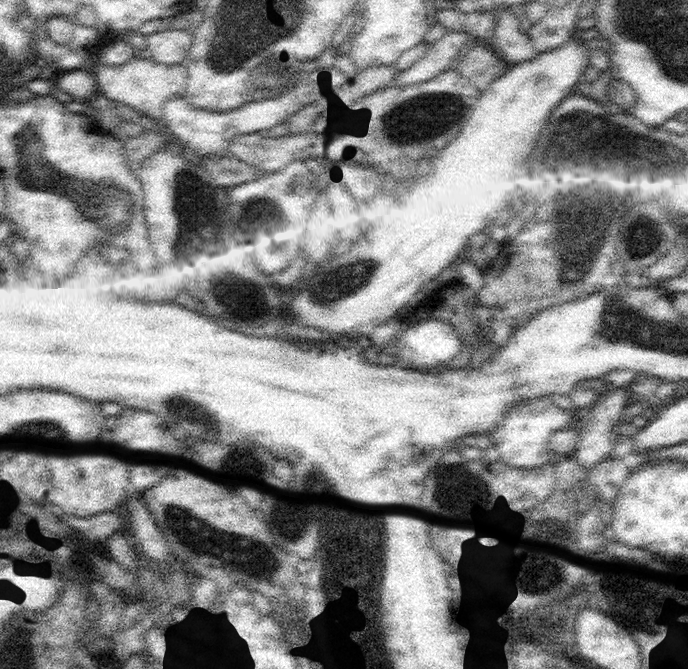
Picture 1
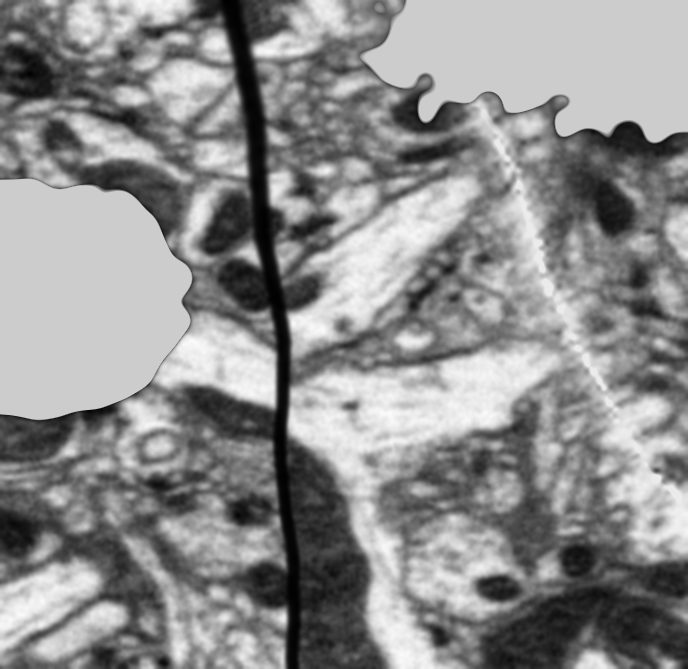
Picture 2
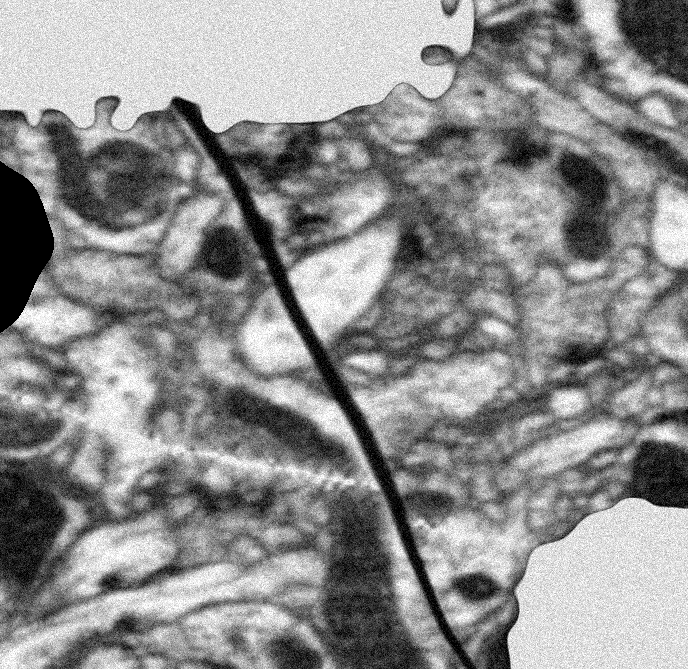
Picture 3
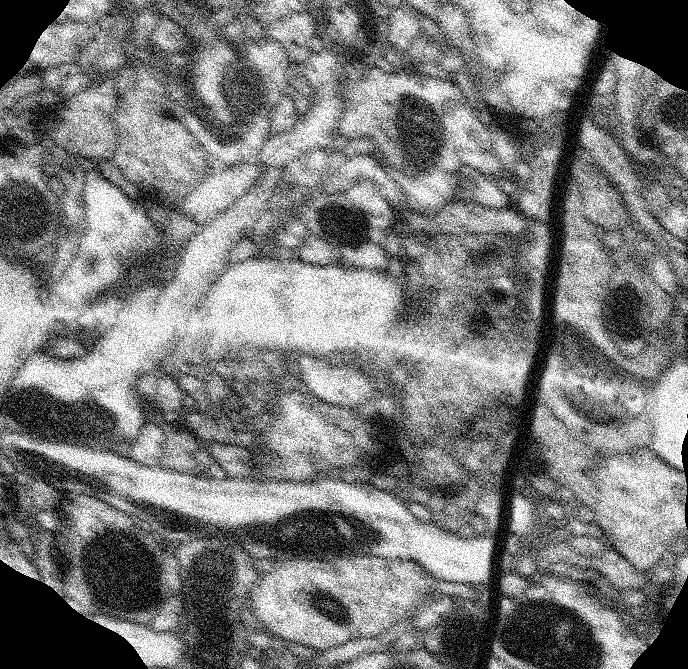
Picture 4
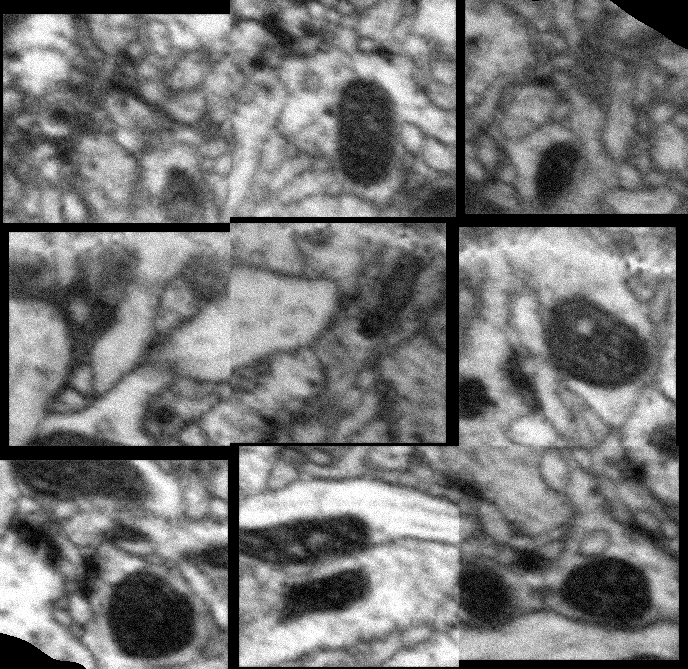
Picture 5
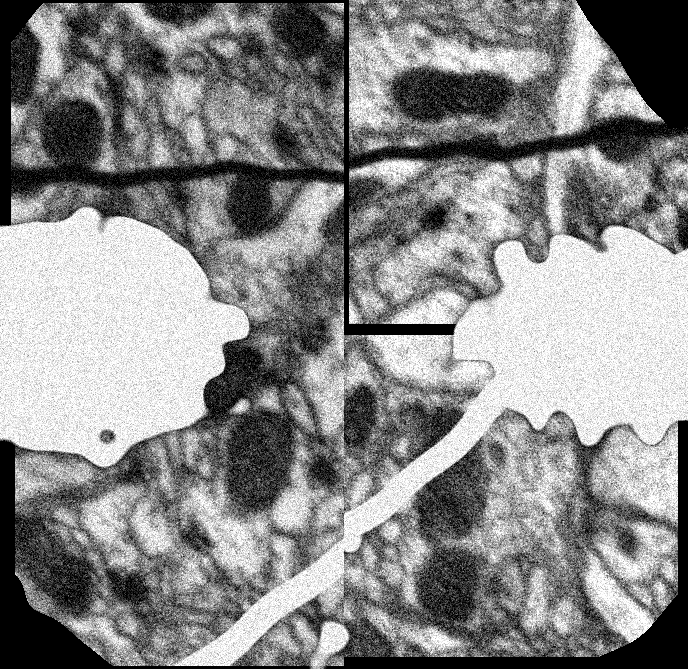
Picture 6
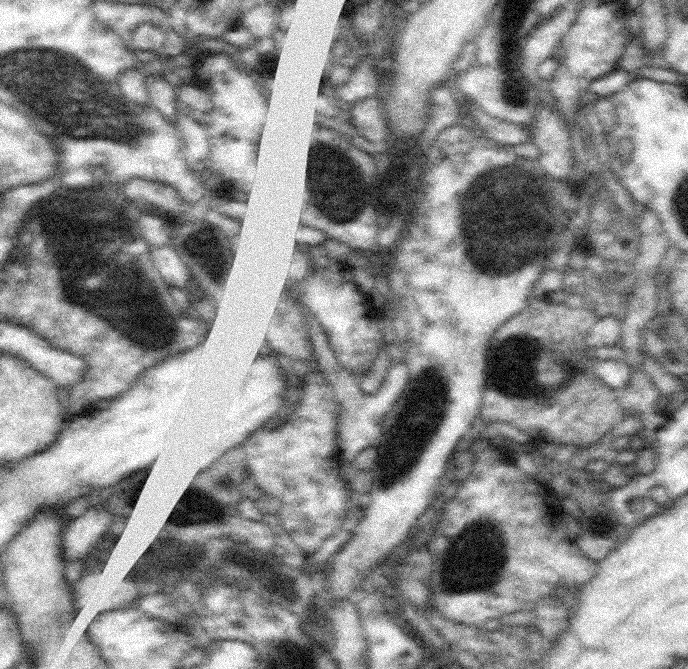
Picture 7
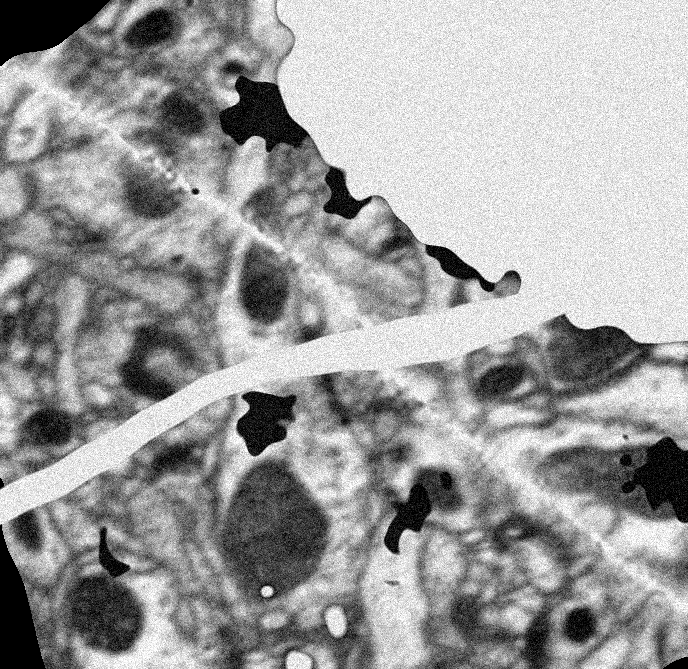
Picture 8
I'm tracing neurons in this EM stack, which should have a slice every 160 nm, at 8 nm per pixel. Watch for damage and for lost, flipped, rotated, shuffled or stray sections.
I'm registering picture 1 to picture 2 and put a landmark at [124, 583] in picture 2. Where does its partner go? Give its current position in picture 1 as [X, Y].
[117, 564]

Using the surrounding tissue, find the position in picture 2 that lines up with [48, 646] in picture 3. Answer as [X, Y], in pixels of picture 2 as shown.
[52, 652]

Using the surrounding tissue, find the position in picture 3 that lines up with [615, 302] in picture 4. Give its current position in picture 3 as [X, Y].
[559, 152]

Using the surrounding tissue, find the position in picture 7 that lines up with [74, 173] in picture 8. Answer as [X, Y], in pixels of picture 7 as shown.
[566, 580]

